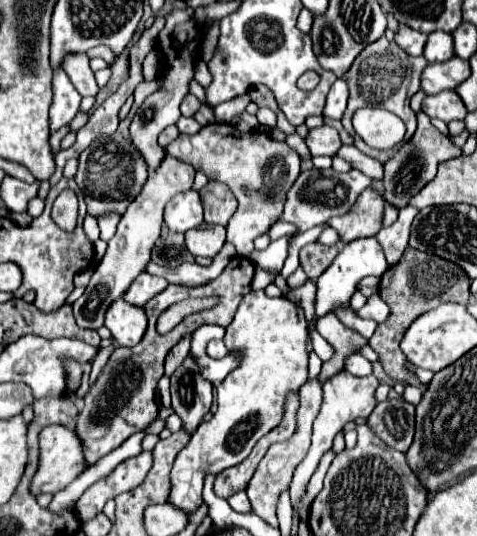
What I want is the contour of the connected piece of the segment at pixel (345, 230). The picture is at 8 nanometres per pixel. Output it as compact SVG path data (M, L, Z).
M369 187L359 195L355 207L351 207L347 215L329 219L327 223L339 233L341 243L349 243L361 237L375 237L377 231L381 229L383 205L385 205L383 197Z

